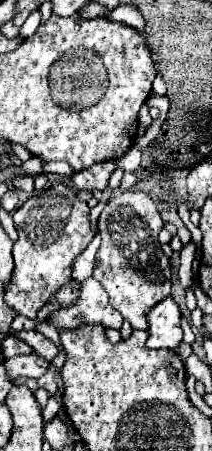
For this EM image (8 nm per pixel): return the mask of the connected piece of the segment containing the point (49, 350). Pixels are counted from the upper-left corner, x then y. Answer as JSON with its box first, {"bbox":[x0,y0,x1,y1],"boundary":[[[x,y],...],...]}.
{"bbox":[16,330,58,362],"boundary":[[[28,330],[28,332],[18,332],[16,334],[20,340],[24,340],[28,346],[32,346],[32,350],[38,354],[38,356],[42,356],[42,358],[46,358],[48,362],[58,354],[58,348],[56,348],[56,344],[52,342],[52,340],[48,340],[48,338],[44,338],[40,332],[36,332],[36,330]]]}

